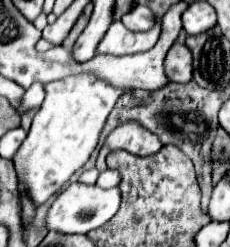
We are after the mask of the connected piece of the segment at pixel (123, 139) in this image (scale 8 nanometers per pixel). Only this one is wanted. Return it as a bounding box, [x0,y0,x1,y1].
[96,121,162,171]

